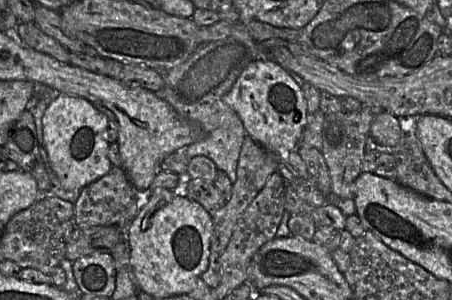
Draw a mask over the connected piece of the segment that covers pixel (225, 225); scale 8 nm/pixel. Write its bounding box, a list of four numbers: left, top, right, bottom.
[211,135,278,254]

